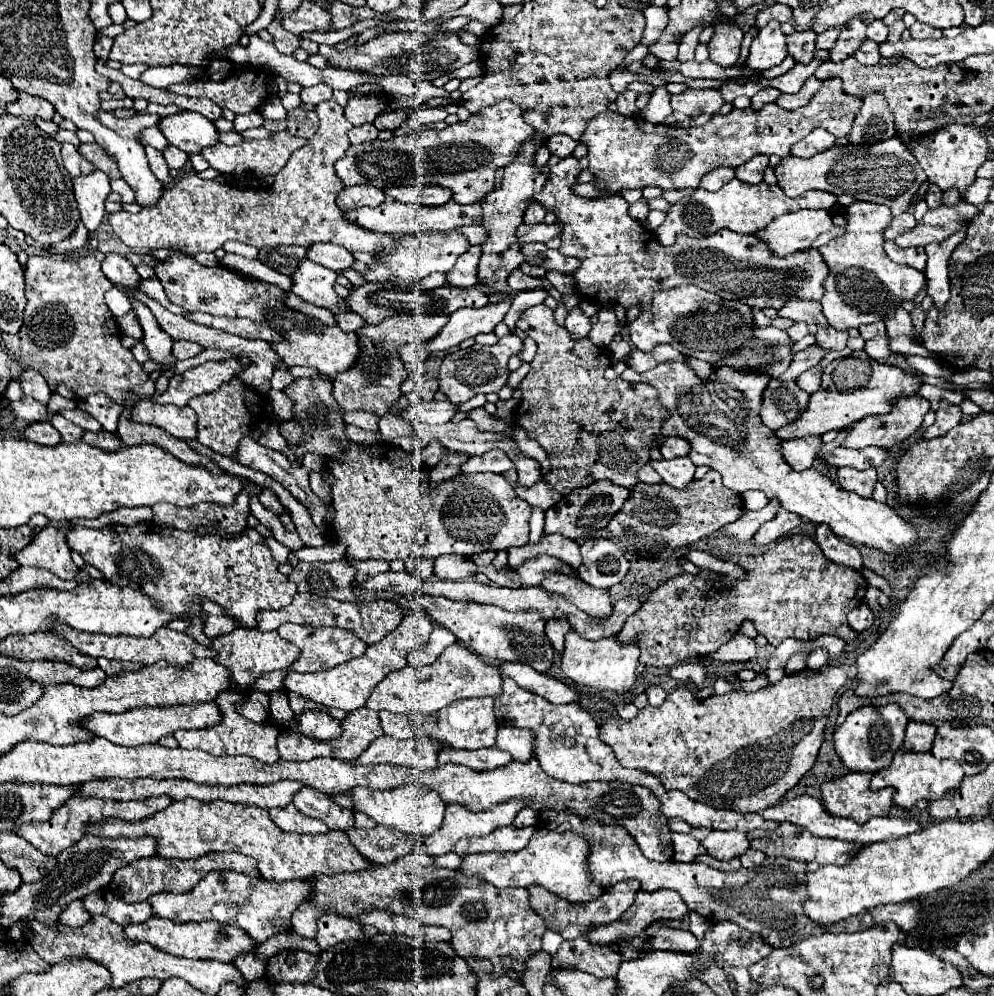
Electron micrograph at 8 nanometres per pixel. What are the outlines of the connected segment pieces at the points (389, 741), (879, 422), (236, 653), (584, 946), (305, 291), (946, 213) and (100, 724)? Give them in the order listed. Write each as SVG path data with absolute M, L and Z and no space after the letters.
M379 736L363 752L363 756L359 756L357 760L351 760L351 764L353 766L397 764L397 766L421 768L421 772L425 772L425 770L437 768L437 752L439 752L439 744L435 744L427 736L417 736L409 740Z
M921 396L901 398L893 406L893 412L885 416L865 416L865 420L853 424L843 446L845 448L899 446L919 430L927 410L929 410L929 402Z
M191 618L189 628L185 630L185 634L191 636L193 640L197 640L199 644L209 646L217 652L217 656L213 656L213 660L223 664L229 670L229 676L231 676L229 690L233 690L233 692L247 692L261 674L273 672L273 670L287 670L299 656L299 648L293 646L291 642L283 640L277 632L261 632L257 628L255 630L247 630L247 628L241 630L239 628L239 630L233 630L229 634L209 638L203 632L203 620L201 618Z
M583 938L563 942L561 948L553 954L553 966L575 966L581 972L593 974L597 978L617 976L623 958L611 946L589 944Z
M303 260L293 274L293 292L305 302L331 310L339 304L339 296L333 288L335 280L337 274L333 270L319 266L311 260Z
M961 200L955 206L939 206L937 210L929 210L923 220L907 234L899 236L895 244L899 248L909 246L927 246L933 242L947 240L953 232L969 226L969 222L977 216L977 206Z
M201 702L201 704L175 704L169 708L133 708L123 714L93 714L83 720L83 724L101 738L107 738L119 746L139 746L153 744L159 738L175 732L175 730L201 730L209 726L217 726L223 720L217 702Z

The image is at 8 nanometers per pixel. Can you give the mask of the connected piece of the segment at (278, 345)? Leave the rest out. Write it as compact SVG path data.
M325 326L321 336L313 332L301 332L297 328L293 330L283 330L281 334L285 336L285 342L271 342L273 350L281 358L281 366L311 366L317 368L321 374L327 376L337 376L339 372L345 372L347 368L353 368L357 360L361 358L361 342L357 340L357 334L347 334L337 326Z

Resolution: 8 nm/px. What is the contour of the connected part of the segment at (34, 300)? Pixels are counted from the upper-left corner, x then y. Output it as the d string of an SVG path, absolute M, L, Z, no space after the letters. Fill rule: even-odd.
M91 250L81 254L81 258L61 258L55 254L49 256L29 256L25 264L25 322L17 336L3 336L5 348L27 368L37 370L51 392L57 392L69 400L83 400L89 394L105 392L109 398L121 404L121 396L127 390L137 392L139 396L153 394L155 382L151 382L149 374L143 372L141 364L131 356L127 348L121 346L117 338L117 322L111 310L107 308L103 294L113 288L113 284L101 272L103 254L99 250Z

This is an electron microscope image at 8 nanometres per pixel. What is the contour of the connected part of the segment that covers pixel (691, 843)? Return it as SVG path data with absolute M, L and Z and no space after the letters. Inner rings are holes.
M673 834L673 850L677 862L693 862L697 856L705 854L705 848L689 834Z

